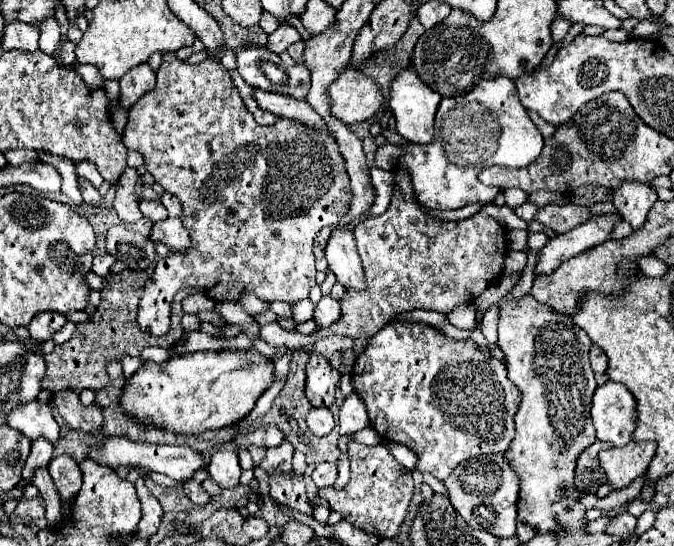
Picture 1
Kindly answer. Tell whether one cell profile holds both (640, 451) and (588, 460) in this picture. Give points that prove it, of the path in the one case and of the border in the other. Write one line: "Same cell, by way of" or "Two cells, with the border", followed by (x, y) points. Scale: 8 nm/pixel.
Two cells, with the border (602, 472), (598, 454), (602, 450), (611, 447)

